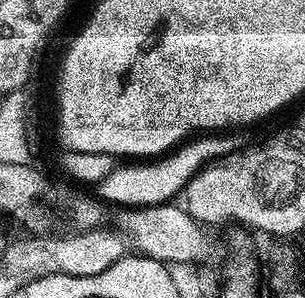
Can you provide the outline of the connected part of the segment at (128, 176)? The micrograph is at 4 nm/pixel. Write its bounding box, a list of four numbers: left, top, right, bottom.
[96,135,205,208]

